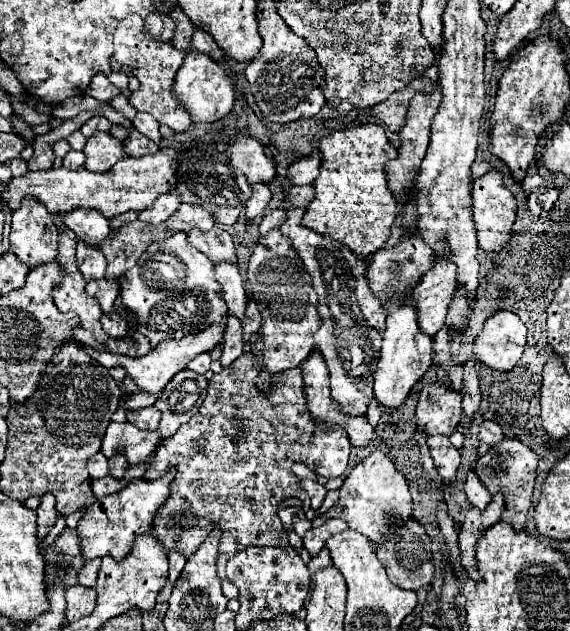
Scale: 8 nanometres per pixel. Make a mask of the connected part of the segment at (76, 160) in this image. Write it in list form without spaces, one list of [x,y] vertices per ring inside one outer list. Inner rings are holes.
[[[68,151],[66,157],[64,157],[64,167],[66,169],[80,169],[86,161],[86,155],[84,151]]]

